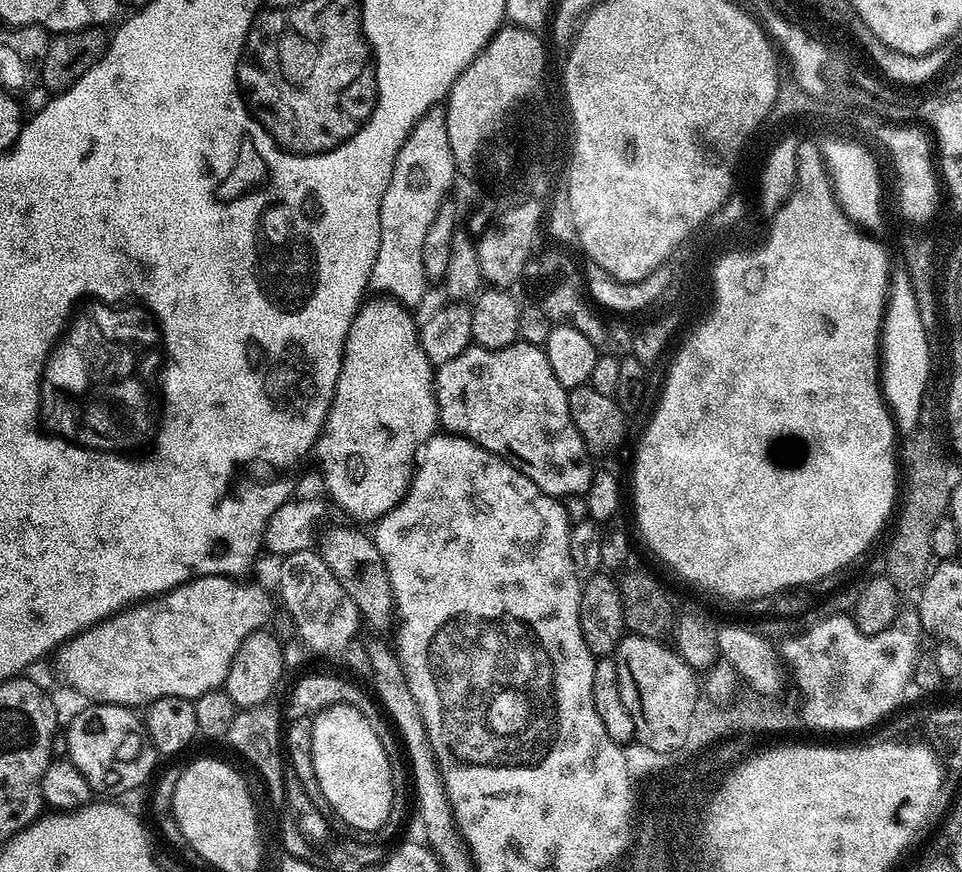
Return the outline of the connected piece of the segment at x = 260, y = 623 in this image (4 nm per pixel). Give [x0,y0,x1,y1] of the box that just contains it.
[59,576,274,709]

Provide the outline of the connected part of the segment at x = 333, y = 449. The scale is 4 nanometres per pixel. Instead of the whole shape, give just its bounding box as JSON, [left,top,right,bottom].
[314,298,438,522]

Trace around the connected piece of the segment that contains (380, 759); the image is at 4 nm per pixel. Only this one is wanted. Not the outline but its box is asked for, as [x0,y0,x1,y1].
[313,704,398,830]

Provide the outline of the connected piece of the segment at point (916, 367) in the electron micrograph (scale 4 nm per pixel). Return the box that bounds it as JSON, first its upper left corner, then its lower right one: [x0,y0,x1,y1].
[881,277,932,435]

